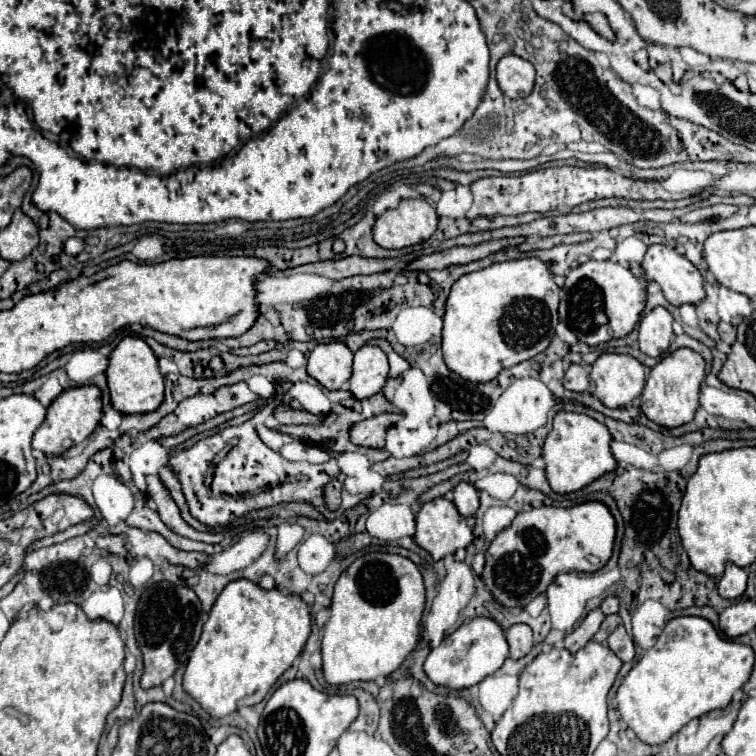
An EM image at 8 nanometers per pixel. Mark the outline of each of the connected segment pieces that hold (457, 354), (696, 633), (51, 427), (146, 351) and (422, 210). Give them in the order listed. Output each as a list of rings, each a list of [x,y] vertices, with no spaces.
[[[538,258],[506,260],[464,274],[452,286],[444,312],[442,352],[446,366],[470,382],[488,382],[502,368],[544,352],[558,324],[560,288]]]
[[[678,616],[666,624],[656,644],[650,650],[646,650],[646,654],[634,664],[634,668],[622,680],[616,692],[618,710],[622,714],[622,720],[636,732],[636,736],[642,742],[662,744],[692,718],[700,718],[706,712],[726,708],[728,702],[732,700],[732,694],[740,690],[750,678],[752,668],[754,668],[754,650],[750,646],[720,636],[718,630],[712,626],[712,622],[706,618]]]
[[[74,386],[66,388],[50,406],[46,420],[42,426],[36,430],[32,448],[44,452],[46,456],[60,456],[66,452],[70,446],[80,444],[84,438],[88,438],[94,428],[100,424],[102,418],[102,398],[100,398],[100,388],[98,386]]]
[[[126,336],[126,338],[120,340],[120,344],[110,354],[110,366],[106,370],[106,378],[108,378],[110,396],[112,396],[112,406],[114,406],[114,410],[118,410],[122,414],[144,414],[144,412],[152,412],[164,400],[164,376],[158,370],[158,358],[152,352],[152,348],[140,336]]]
[[[406,198],[376,218],[374,240],[382,248],[406,248],[428,240],[436,226],[438,214],[426,198]]]

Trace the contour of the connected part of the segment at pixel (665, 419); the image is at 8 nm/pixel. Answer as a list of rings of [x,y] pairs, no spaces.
[[[678,348],[672,354],[664,356],[652,370],[646,380],[646,386],[640,394],[640,408],[648,416],[648,420],[666,426],[666,428],[676,428],[694,418],[698,404],[698,392],[700,384],[706,376],[706,364],[704,358],[690,350],[690,348]]]

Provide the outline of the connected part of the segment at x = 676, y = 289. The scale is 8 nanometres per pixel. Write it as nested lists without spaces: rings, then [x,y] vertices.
[[[652,244],[642,260],[642,268],[648,280],[660,284],[666,300],[674,306],[698,304],[706,296],[700,270],[674,248]]]

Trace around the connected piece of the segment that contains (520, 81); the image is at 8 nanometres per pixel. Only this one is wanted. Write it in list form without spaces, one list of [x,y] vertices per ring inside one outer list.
[[[506,54],[498,60],[496,80],[508,98],[528,96],[534,86],[534,66],[520,56]]]

